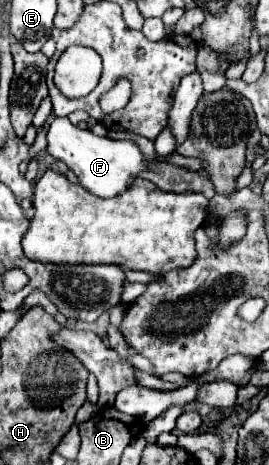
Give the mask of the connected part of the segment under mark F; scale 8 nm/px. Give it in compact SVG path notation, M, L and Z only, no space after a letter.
M54 118L54 122L48 128L48 154L54 160L64 162L76 176L78 182L88 188L90 192L94 192L96 196L102 198L110 198L116 196L120 192L124 192L128 188L128 184L138 176L138 172L154 162L154 160L162 160L162 158L144 158L142 152L138 150L138 146L130 140L112 140L112 138L102 138L96 136L92 130L82 130L78 126L74 126L68 118Z

